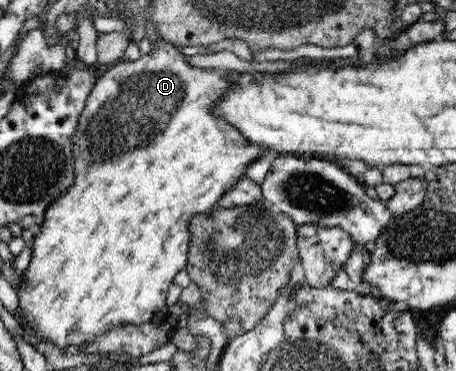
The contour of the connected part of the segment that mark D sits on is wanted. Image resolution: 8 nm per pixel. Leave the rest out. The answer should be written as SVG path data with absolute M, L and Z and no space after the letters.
M147 20L147 30L145 37L153 41L155 48L149 53L141 55L137 60L125 61L120 60L98 78L91 89L91 94L85 102L83 114L77 117L77 130L73 136L73 173L75 178L73 184L61 195L56 198L44 212L43 222L36 229L37 236L33 240L33 247L30 261L27 269L22 274L20 285L16 288L19 297L20 316L22 320L30 326L30 330L36 336L38 342L38 351L43 353L45 342L52 342L59 348L79 348L81 344L87 342L95 342L95 338L99 334L105 334L107 330L111 330L111 326L117 324L143 324L143 322L156 320L158 314L165 306L165 298L167 290L173 282L173 277L177 272L181 272L186 268L188 261L188 250L191 245L191 228L190 220L193 215L208 215L218 206L218 200L235 184L237 180L243 180L243 176L247 174L247 166L251 162L255 162L257 158L261 158L268 149L257 143L249 143L237 129L229 126L221 117L213 115L213 108L227 94L228 88L232 87L232 80L236 79L239 74L247 76L235 71L227 71L225 74L218 74L213 69L199 69L192 67L185 60L185 55L179 53L177 46L165 41L162 36L157 34L155 24L152 20Z

